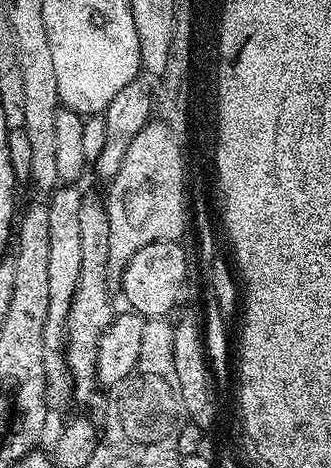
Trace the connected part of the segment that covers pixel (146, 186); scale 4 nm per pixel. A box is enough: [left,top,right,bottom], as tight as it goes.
[104,120,184,272]

